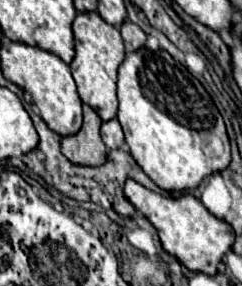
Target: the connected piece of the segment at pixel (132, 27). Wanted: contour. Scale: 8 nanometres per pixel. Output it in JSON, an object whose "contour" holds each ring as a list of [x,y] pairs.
{"contour":[[[125,20],[125,22],[121,24],[119,32],[121,32],[121,36],[123,36],[123,42],[125,42],[125,50],[127,50],[127,52],[133,52],[133,50],[145,46],[145,38],[147,38],[145,32],[143,32],[137,24],[133,24],[131,20]]]}

